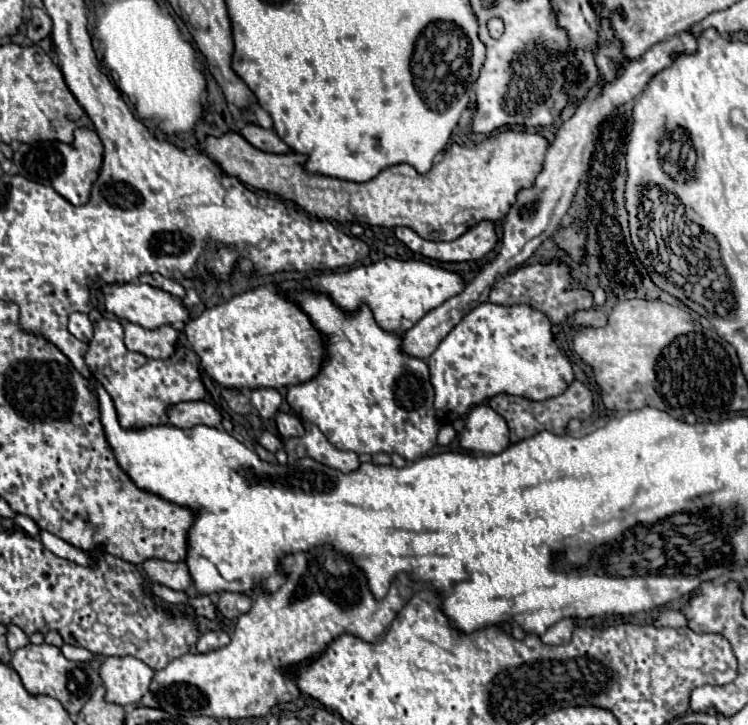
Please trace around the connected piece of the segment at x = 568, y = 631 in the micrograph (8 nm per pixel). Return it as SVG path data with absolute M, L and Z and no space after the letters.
M562 619L558 621L554 627L550 627L540 639L546 643L546 645L564 645L570 641L570 635L572 635L572 619Z

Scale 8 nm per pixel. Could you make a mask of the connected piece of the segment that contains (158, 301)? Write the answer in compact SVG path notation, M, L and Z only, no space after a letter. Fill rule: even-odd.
M108 283L102 285L98 291L102 295L106 311L114 313L120 319L128 319L130 323L138 323L146 329L156 329L166 323L168 325L184 323L188 319L188 309L178 299L174 299L170 293L162 289L154 289L144 283Z

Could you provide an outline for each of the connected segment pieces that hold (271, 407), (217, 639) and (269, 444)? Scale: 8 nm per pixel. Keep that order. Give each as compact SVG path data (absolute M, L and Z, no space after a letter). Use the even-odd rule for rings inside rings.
M260 387L260 389L252 389L250 391L250 403L258 409L260 417L272 419L276 415L276 411L280 409L282 397L280 397L280 393L276 389Z
M218 629L218 631L206 631L198 637L196 645L190 649L192 653L208 653L208 651L214 651L214 649L220 649L224 645L230 643L230 637L226 631Z
M264 431L264 433L260 435L260 439L258 439L258 441L260 441L260 445L262 445L262 447L266 447L266 449L268 449L268 451L272 451L272 453L276 453L278 449L282 449L282 445L284 445L284 443L282 443L282 439L280 439L278 435L270 433L270 431Z

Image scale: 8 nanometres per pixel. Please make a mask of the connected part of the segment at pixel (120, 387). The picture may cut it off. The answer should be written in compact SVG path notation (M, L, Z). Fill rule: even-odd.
M102 317L94 323L94 337L86 351L86 365L110 393L118 413L118 421L126 429L164 425L166 405L174 405L180 401L202 401L206 397L206 387L198 369L198 357L190 347L180 345L172 357L162 361L148 359L142 353L126 349L124 329L118 319Z

